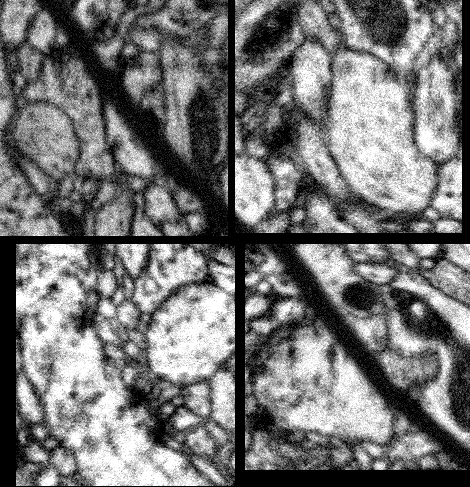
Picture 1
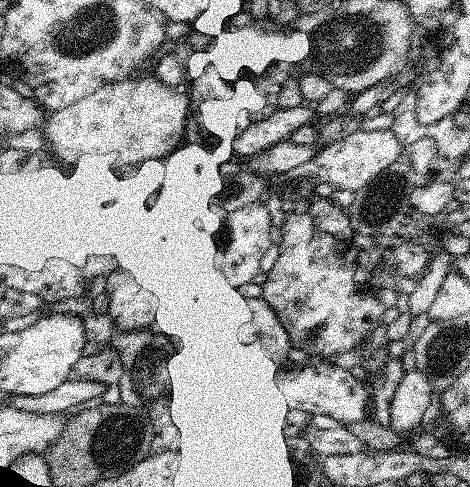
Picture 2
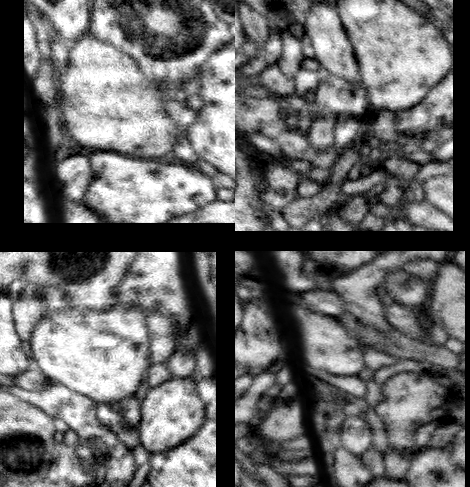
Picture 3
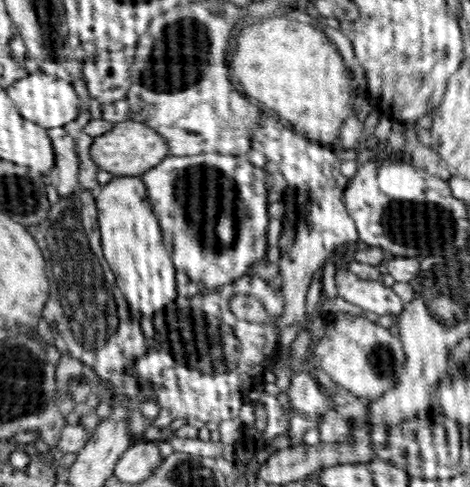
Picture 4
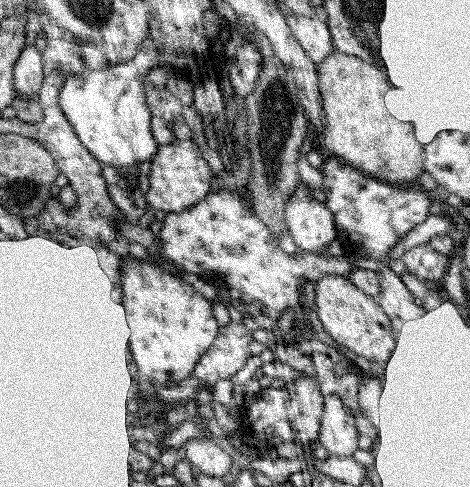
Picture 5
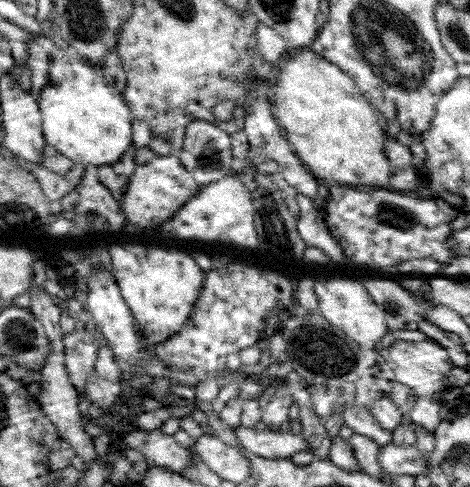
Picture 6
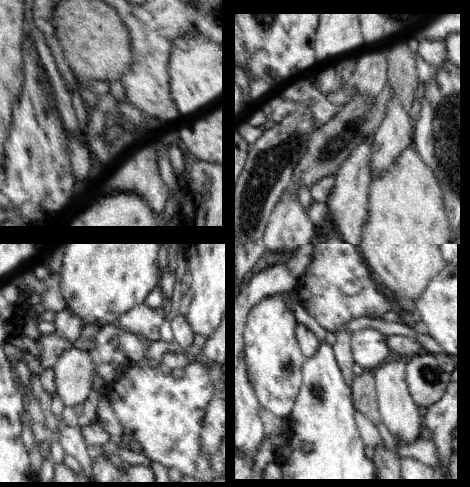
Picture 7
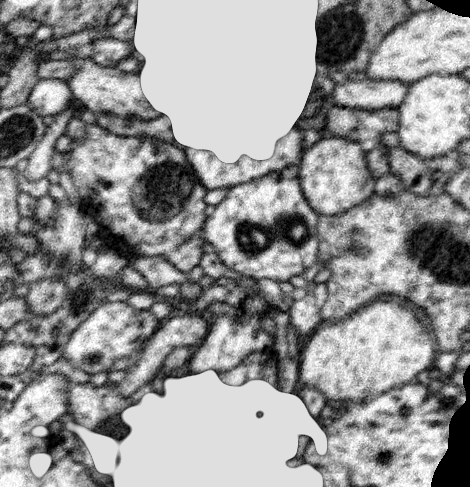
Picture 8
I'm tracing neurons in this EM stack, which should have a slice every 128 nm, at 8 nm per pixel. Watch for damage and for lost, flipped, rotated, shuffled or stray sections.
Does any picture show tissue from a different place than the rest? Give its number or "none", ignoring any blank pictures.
none

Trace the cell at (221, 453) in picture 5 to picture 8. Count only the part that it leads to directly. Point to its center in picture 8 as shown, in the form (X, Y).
(0, 183)

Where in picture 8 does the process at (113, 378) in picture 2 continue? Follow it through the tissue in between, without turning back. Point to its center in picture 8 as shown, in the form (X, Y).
(358, 126)

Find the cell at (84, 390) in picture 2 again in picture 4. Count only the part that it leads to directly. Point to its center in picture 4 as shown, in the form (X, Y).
(64, 177)

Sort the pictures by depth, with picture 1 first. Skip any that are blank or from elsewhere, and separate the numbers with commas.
1, 7, 5, 3, 6, 2, 8, 4

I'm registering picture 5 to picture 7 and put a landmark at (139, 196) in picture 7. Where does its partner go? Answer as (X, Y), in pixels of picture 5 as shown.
(158, 279)

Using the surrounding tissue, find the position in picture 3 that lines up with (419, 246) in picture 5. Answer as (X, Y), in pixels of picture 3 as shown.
(400, 265)

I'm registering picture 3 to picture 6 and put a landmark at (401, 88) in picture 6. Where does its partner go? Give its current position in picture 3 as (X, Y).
(165, 55)

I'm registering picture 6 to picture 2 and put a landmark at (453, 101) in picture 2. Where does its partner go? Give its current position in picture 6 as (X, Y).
(430, 379)

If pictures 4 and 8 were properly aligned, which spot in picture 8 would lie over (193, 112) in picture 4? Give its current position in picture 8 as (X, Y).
(367, 242)

